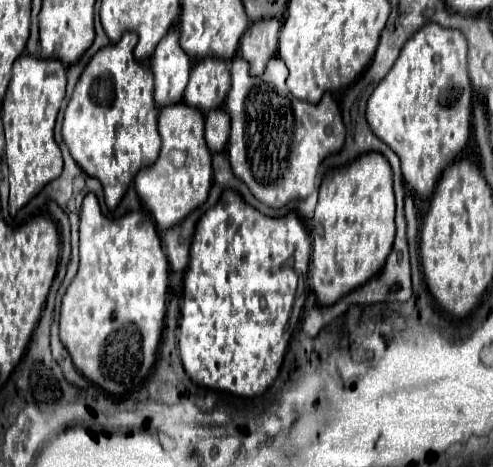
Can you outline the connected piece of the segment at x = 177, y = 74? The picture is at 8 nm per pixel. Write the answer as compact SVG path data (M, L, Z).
M170 29L158 43L152 55L154 73L154 101L158 107L182 101L192 59L178 47L178 31Z

